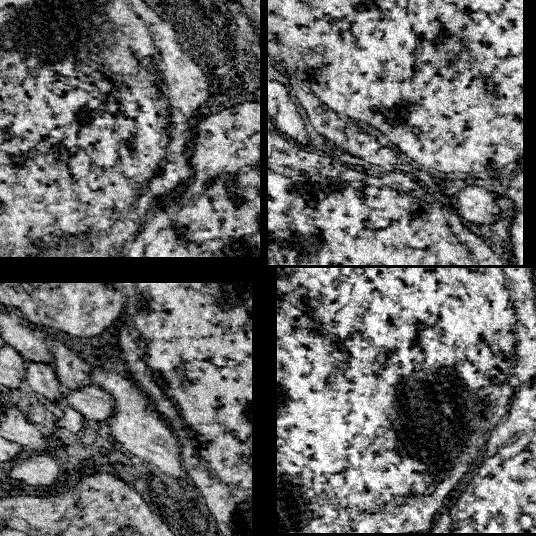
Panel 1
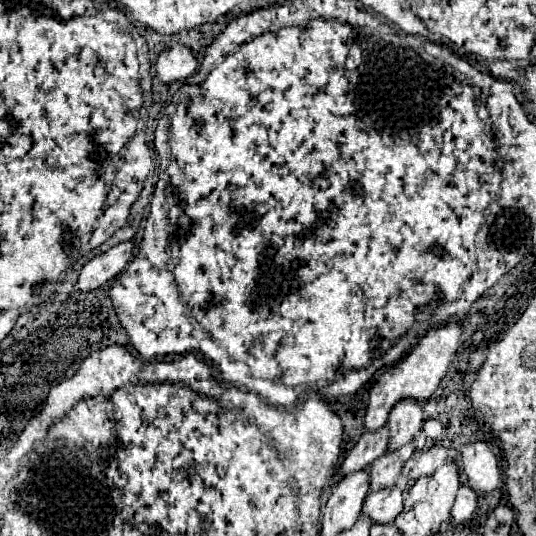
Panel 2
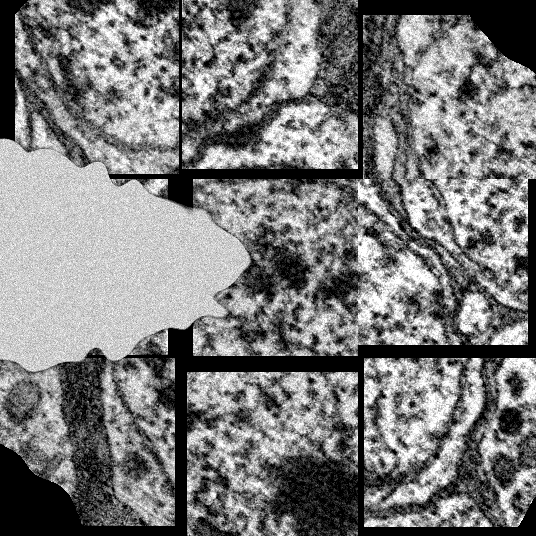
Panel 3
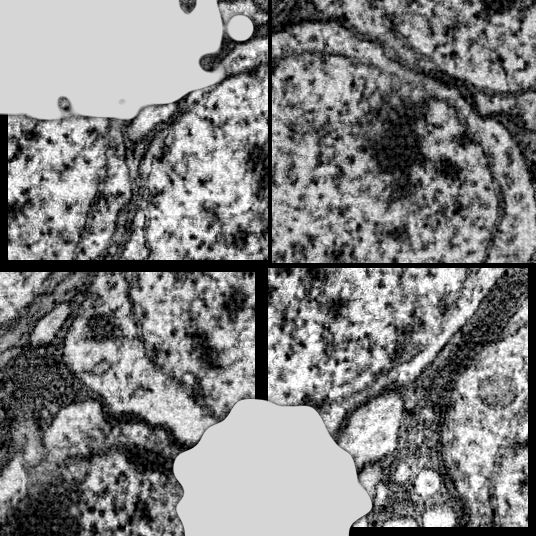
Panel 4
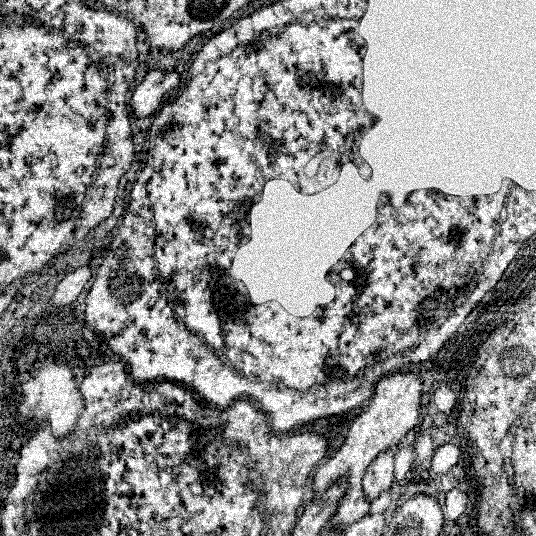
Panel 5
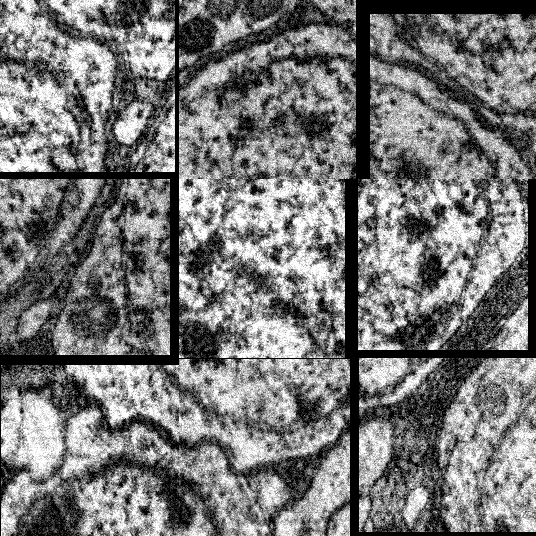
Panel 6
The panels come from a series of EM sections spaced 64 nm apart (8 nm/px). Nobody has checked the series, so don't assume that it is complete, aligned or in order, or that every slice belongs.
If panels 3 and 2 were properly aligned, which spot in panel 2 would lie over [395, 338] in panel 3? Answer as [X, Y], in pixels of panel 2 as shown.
[241, 111]

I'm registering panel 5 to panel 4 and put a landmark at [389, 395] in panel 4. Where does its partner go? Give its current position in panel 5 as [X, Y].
[412, 365]

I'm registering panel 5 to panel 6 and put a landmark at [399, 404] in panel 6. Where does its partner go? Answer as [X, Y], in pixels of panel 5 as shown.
[419, 368]

